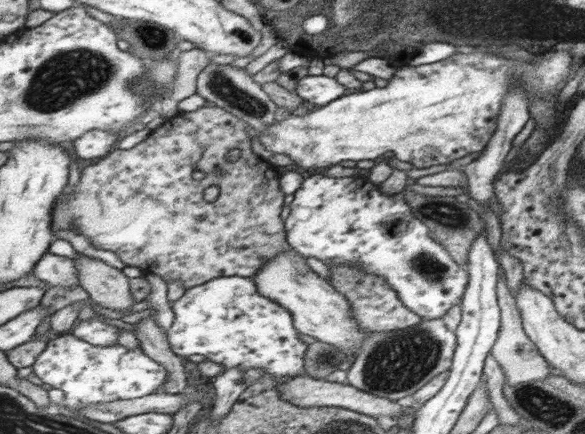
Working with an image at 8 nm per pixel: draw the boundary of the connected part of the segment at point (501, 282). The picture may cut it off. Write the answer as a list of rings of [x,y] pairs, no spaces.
[[[501,274],[496,284],[498,305],[500,308],[500,328],[497,341],[489,353],[493,356],[499,368],[503,370],[506,383],[511,386],[534,386],[541,381],[548,381],[551,374],[550,365],[541,356],[537,346],[531,342],[522,325],[521,313],[519,312],[515,296],[511,294],[506,281],[506,275]]]

